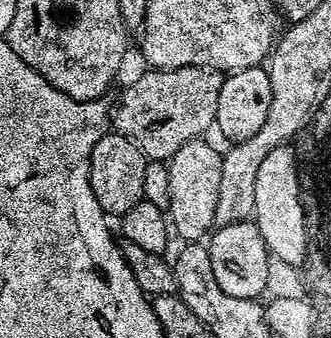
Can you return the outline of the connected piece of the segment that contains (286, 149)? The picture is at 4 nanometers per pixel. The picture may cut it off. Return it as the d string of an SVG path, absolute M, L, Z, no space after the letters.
M292 145L274 148L263 159L255 179L255 208L253 218L270 255L287 264L304 267L308 254L307 228L304 227L304 208L300 196L299 157Z

